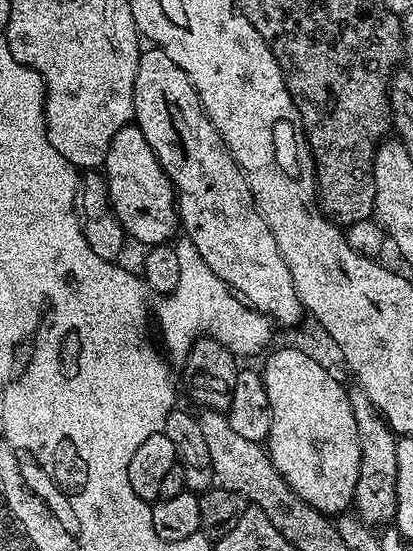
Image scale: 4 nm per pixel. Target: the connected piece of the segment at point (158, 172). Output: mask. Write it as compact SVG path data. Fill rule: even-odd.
M136 125L119 129L119 133L111 137L103 174L115 217L119 217L121 227L130 240L138 239L144 245L154 245L168 244L174 238L173 230L178 230L179 220L173 183Z

